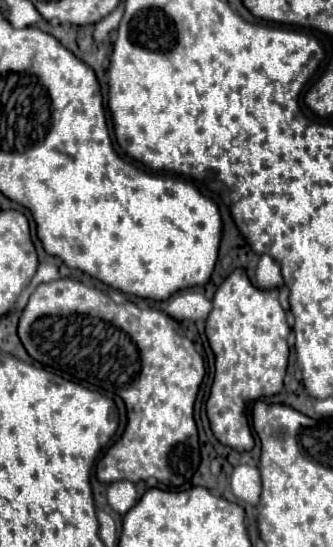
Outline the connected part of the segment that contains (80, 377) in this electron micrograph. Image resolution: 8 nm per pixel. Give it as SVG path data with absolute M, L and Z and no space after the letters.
M58 279L42 283L30 295L20 315L18 335L28 355L50 373L92 391L110 391L124 399L128 409L128 427L96 465L96 477L102 483L114 481L146 481L154 477L166 487L180 487L192 479L200 465L198 429L194 423L194 401L204 379L204 361L196 353L194 343L180 331L180 325L164 311L140 309L134 303L114 303L104 291L86 287L74 279Z

